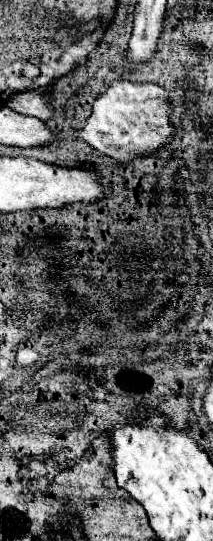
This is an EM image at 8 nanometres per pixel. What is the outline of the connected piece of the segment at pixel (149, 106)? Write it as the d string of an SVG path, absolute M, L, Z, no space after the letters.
M118 80L94 102L94 114L74 134L86 140L98 152L114 158L116 162L130 162L148 154L156 154L162 146L170 144L176 128L170 124L172 98L160 84L138 84Z

